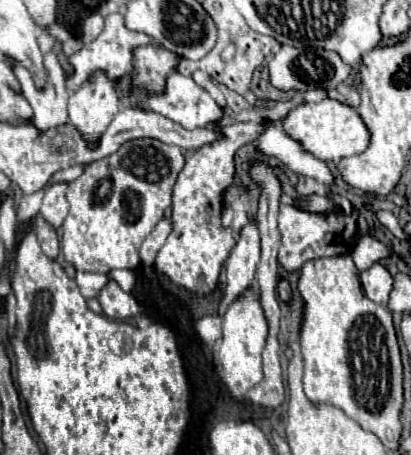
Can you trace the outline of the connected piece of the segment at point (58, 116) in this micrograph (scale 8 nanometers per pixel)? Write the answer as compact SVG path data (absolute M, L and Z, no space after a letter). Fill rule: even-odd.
M52 52L44 56L44 66L48 70L48 86L44 90L34 88L32 76L26 68L16 70L16 76L22 84L22 94L26 96L26 100L30 102L30 106L34 110L32 124L42 132L64 126L68 122L66 84L64 84L62 68Z

